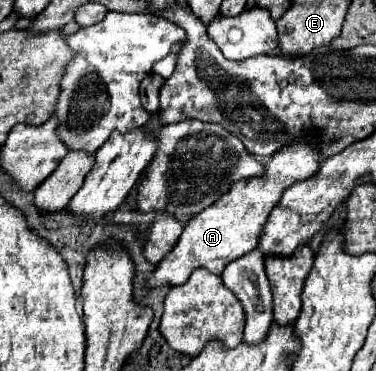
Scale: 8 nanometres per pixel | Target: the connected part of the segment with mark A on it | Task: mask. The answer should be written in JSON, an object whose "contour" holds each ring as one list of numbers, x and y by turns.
{"contour":[[308,139,302,143,292,143,290,147,284,147,284,151,280,151,278,155,272,155,272,159,266,163,264,177,248,181,242,179,242,183,230,187,230,191,222,195,218,203,206,207,202,215,196,215,194,219,188,221,174,249,156,265,154,273,146,281,146,287,154,289,162,285,172,285,172,287,182,285,188,281,190,273,198,267,204,267,210,273,220,275,230,261,256,249,258,227,262,227,266,215,270,215,270,207,274,207,274,203,282,197,282,191,286,187,308,179,318,165,320,165,318,151,310,147]]}

